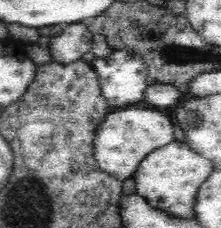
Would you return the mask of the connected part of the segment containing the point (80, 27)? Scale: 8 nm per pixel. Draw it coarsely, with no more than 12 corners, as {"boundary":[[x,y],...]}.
{"boundary":[[83,22],[63,26],[51,37],[60,64],[91,52],[93,35]]}

